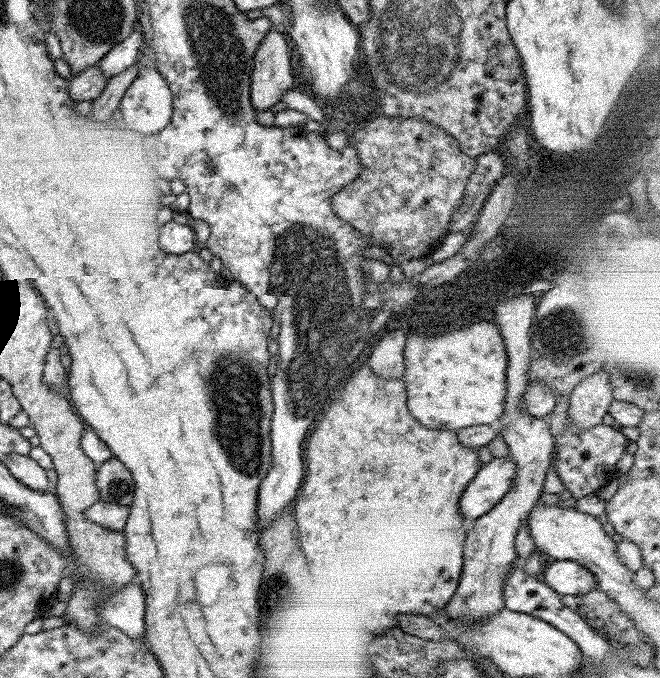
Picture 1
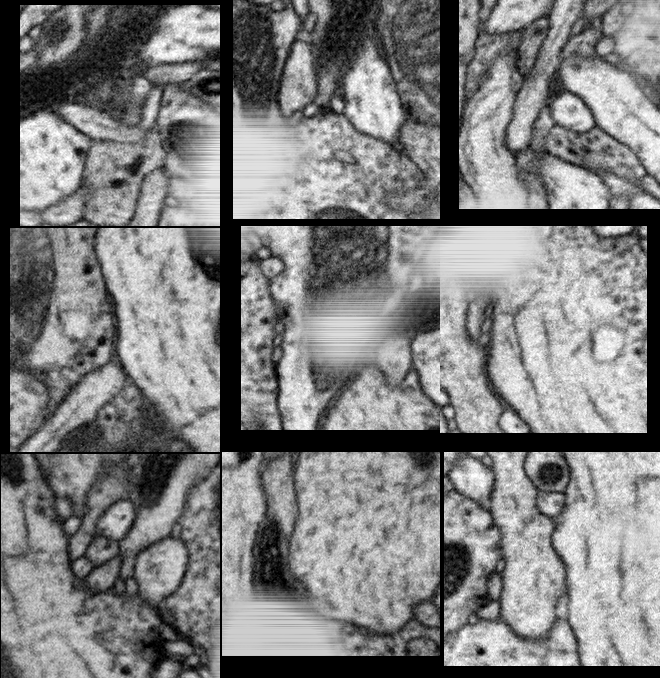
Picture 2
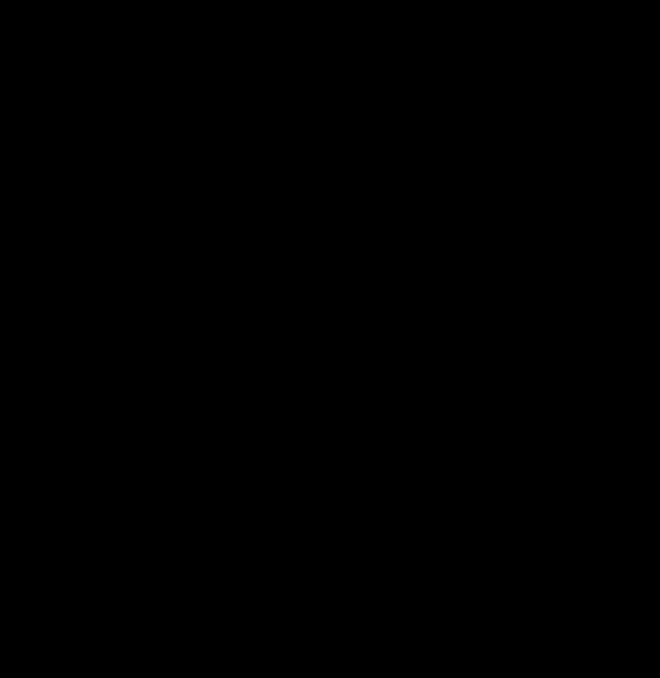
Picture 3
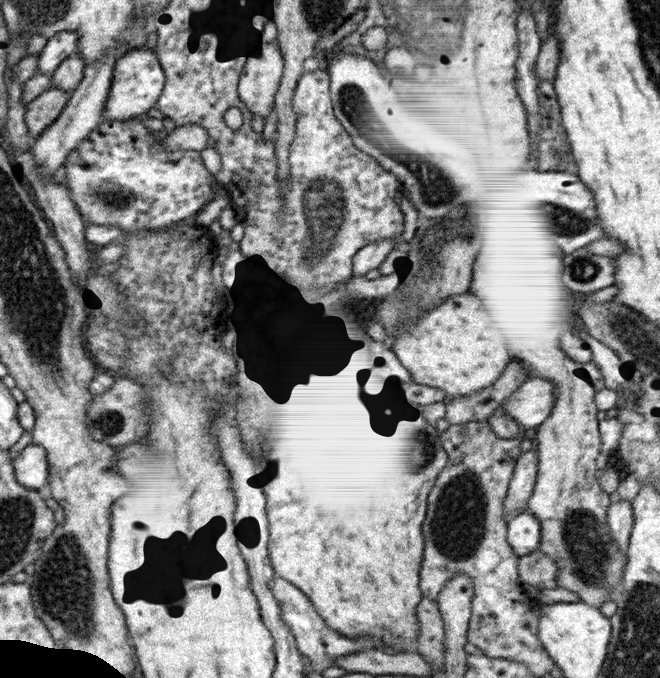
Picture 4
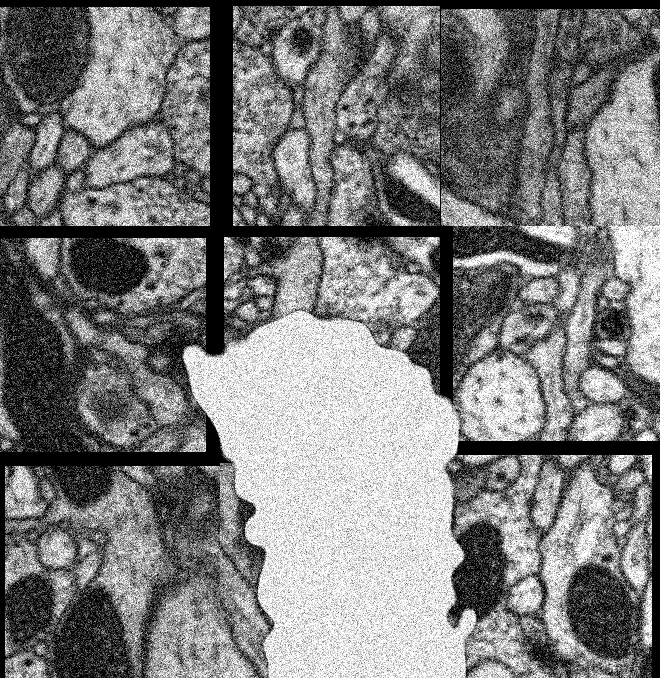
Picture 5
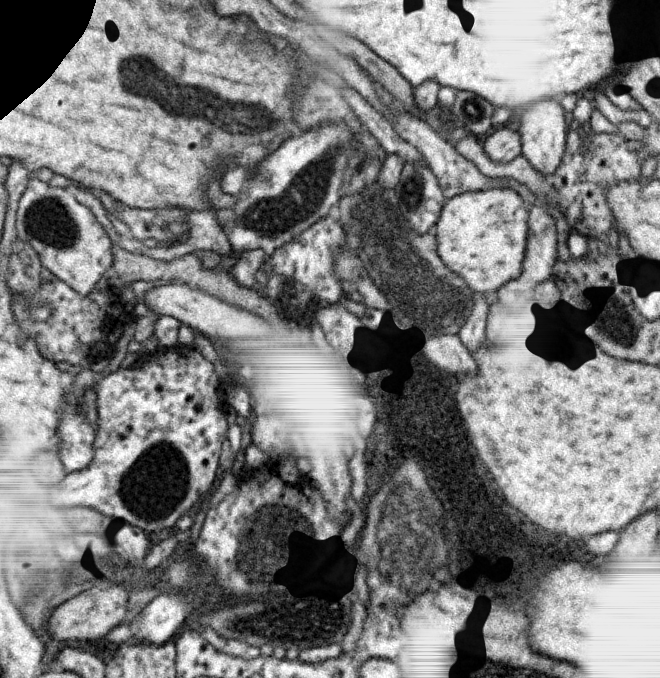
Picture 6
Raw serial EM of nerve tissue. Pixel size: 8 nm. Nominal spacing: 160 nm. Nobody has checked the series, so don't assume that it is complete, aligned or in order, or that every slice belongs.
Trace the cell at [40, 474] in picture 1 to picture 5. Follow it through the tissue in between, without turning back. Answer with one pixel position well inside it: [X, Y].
[57, 549]

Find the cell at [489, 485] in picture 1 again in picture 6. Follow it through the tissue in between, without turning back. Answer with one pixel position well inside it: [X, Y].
[543, 128]

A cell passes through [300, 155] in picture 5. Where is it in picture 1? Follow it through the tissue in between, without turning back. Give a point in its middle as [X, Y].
[272, 75]

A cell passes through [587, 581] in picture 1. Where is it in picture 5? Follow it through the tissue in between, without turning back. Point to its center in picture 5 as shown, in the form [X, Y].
[527, 597]

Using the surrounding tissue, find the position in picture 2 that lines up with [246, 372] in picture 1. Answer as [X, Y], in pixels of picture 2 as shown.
[252, 351]

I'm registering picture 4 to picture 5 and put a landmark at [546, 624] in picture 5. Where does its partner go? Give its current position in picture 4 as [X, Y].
[538, 566]

